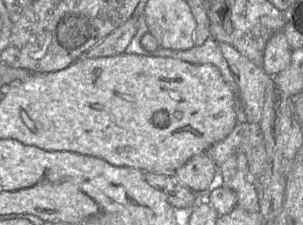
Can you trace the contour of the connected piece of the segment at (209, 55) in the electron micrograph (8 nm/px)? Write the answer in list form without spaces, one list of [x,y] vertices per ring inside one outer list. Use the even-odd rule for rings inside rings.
[[[209,36],[202,45],[192,46],[186,50],[173,50],[175,58],[194,64],[211,64],[217,67],[226,82],[235,94],[235,112],[238,122],[247,122],[246,115],[239,100],[239,88],[229,69],[218,42]]]

